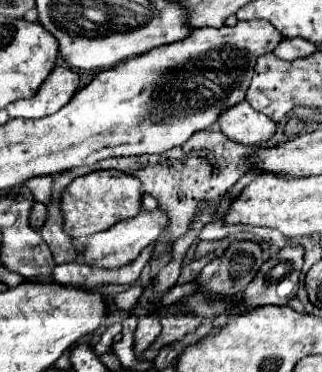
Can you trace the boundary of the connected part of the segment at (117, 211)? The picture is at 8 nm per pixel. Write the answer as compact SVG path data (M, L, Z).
M94 171L76 177L62 195L64 231L70 237L88 237L98 231L106 231L122 219L134 217L142 209L142 189L136 177L120 171Z

